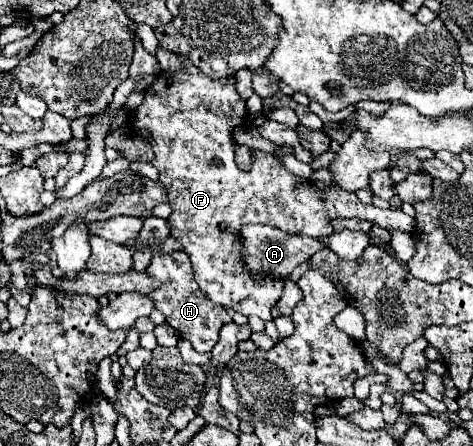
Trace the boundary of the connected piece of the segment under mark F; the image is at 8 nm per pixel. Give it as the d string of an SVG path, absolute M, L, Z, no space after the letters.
M184 58L182 62L186 64L184 72L176 76L158 76L156 82L148 86L144 102L132 114L130 130L152 144L152 166L160 170L160 182L166 188L168 204L172 206L172 216L168 218L172 226L172 236L182 242L186 254L192 260L196 282L210 296L210 300L218 302L224 308L234 308L244 316L258 316L264 322L274 320L272 306L278 302L284 282L258 282L258 278L246 278L246 272L242 270L242 266L238 266L238 254L234 254L234 234L238 234L238 228L242 228L244 224L270 224L292 234L306 234L310 238L330 236L334 232L330 222L336 218L370 220L380 228L398 232L412 232L416 228L416 220L402 210L362 206L354 192L334 190L334 186L328 186L326 190L310 186L308 180L290 174L284 166L278 164L272 154L266 152L254 152L254 164L250 172L238 170L234 164L236 142L232 138L232 130L236 126L248 124L250 116L246 112L246 102L240 100L234 88L234 78L230 76L224 80L210 80L196 66L192 66L188 58Z

